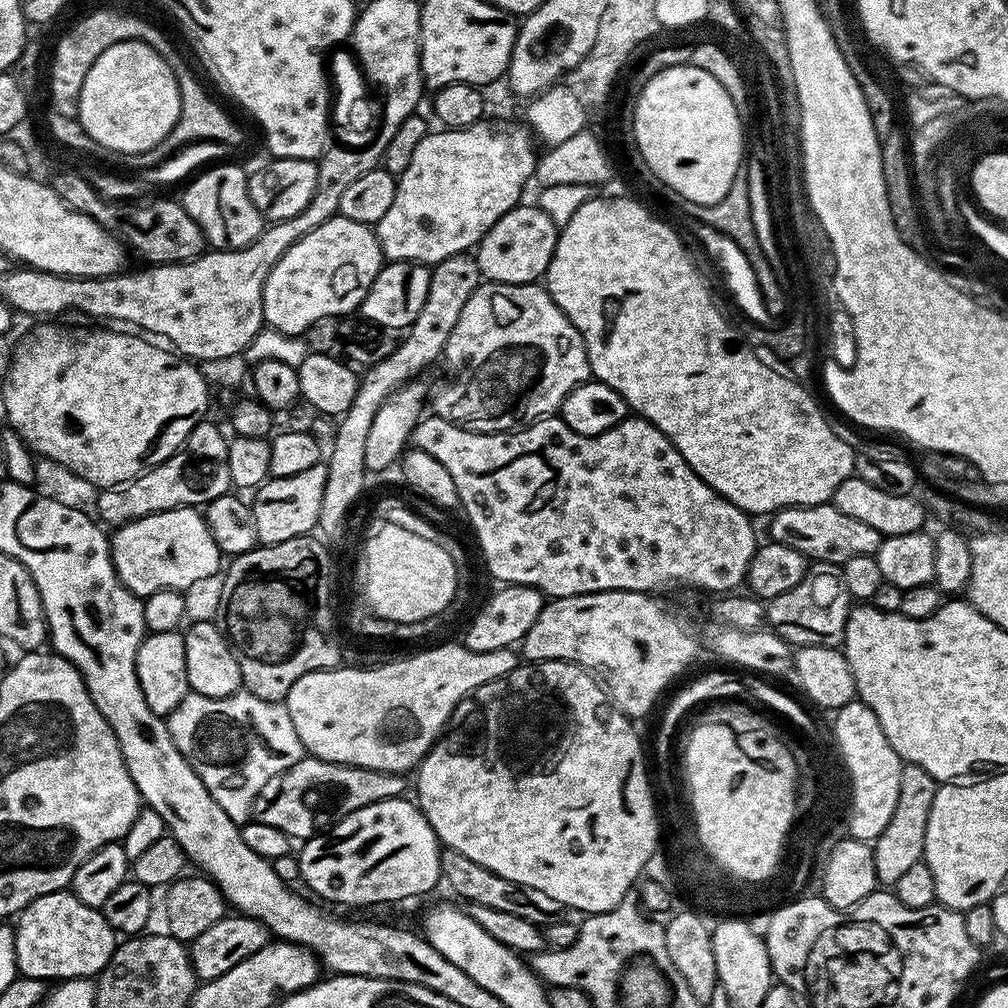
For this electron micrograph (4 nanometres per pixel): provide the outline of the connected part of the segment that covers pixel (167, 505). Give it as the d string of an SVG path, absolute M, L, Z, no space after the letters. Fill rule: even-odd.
M208 423L194 426L184 445L161 464L141 472L126 484L103 489L96 500L99 519L105 525L119 526L155 512L206 506L214 498L229 495L232 488L230 465L226 462L229 437L220 433L218 425Z

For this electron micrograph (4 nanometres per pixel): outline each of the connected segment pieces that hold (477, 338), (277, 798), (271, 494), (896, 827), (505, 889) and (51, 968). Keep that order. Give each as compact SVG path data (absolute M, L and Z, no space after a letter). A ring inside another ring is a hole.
M536 282L481 283L474 294L470 294L466 306L462 306L458 323L450 330L442 360L448 363L452 381L442 385L433 400L431 397L431 411L451 424L471 428L474 432L510 432L551 417L559 413L564 399L580 384L589 383L592 376L584 339L554 302L547 287Z
M305 755L284 771L267 795L255 801L254 820L258 824L274 826L274 830L282 830L282 834L293 841L303 842L331 828L354 810L362 810L362 806L403 797L404 780L399 772L366 770Z
M321 462L302 470L297 476L269 478L255 489L257 504L251 505L256 538L261 545L286 542L295 536L307 536L320 523L322 490L326 490L327 463Z
M904 764L900 769L900 789L898 802L894 806L894 814L890 814L890 822L886 822L886 830L877 836L872 844L874 854L874 870L876 879L881 885L894 886L898 878L903 878L909 868L921 863L924 858L926 842L926 822L930 814L930 806L934 806L934 794L938 781L926 774L922 766Z
M453 848L441 851L440 874L443 883L452 887L453 894L461 896L468 904L491 906L493 910L503 910L505 914L526 918L526 922L534 922L538 926L554 924L561 919L562 905L554 902L554 898L549 898L543 890L534 890L534 886L522 886L522 882L510 882L510 878L494 874L494 870L478 866L478 862L470 862L466 854L458 854Z
M61 890L34 898L15 921L16 967L20 976L45 982L99 977L110 962L118 933L109 926L103 911L86 906L71 891Z

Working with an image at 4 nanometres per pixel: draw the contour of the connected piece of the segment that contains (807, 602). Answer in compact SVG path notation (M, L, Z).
M813 563L808 572L786 594L767 601L766 620L771 631L777 632L787 644L805 648L806 646L826 646L835 648L843 645L844 631L848 615L854 607L852 595L846 590L840 568L834 564Z

